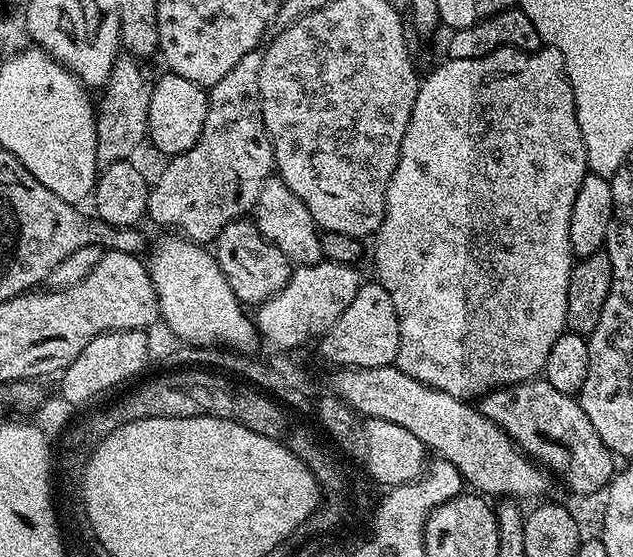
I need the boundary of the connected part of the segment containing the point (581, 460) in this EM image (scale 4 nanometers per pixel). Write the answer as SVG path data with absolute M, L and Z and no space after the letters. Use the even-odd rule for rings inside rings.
M546 378L523 380L519 384L509 384L501 388L492 388L483 393L477 407L481 415L489 418L515 444L520 452L531 457L536 464L542 466L552 477L555 476L571 492L579 496L591 496L594 492L602 493L617 475L617 457L601 442L597 430L593 430L593 422L581 410L578 399L561 394L561 390L553 390Z

